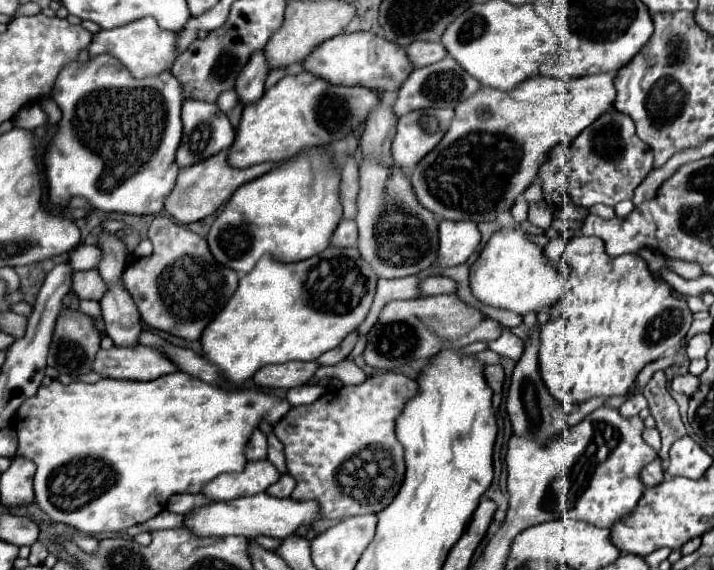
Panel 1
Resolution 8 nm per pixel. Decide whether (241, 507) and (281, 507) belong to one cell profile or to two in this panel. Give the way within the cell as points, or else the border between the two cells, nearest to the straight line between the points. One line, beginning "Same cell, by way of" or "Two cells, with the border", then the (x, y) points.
Same cell, by way of (247, 514)

